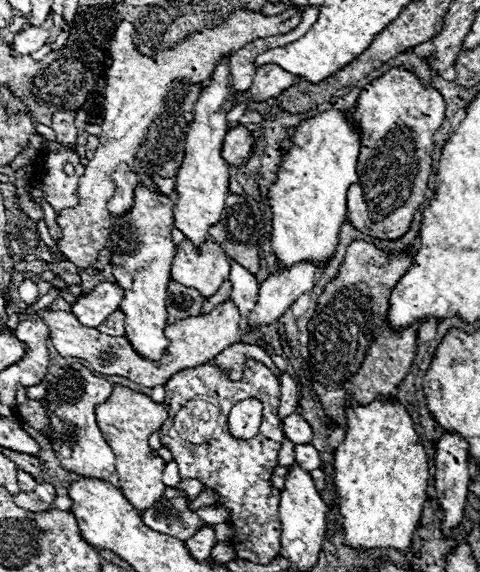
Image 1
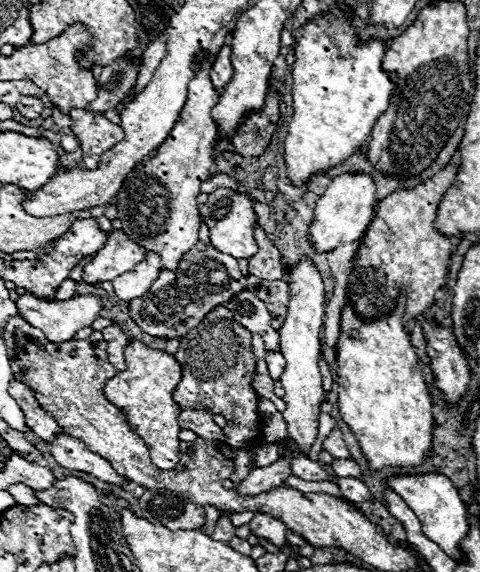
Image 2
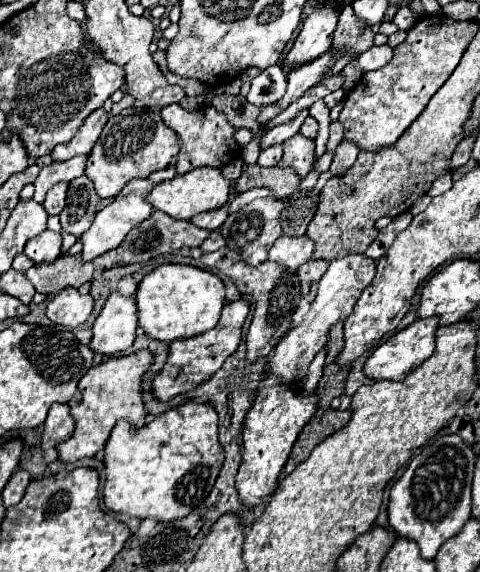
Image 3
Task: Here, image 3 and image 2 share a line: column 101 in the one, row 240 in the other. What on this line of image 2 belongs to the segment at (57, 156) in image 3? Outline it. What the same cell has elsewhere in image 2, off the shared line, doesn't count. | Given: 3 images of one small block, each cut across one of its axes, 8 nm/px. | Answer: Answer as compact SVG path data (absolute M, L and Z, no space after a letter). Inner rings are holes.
M112 230L104 250L100 250L100 254L96 254L94 260L84 266L82 280L88 284L114 280L120 274L134 270L134 266L142 262L144 256L146 250L140 244L132 242L128 234L124 234L122 230Z

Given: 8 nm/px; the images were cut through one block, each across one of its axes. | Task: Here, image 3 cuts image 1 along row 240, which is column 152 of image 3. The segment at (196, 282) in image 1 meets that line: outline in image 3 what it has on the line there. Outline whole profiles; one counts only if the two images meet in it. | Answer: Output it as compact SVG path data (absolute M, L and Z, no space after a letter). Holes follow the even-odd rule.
M144 178L144 180L132 180L132 182L128 182L128 184L122 188L122 192L114 198L112 204L108 204L104 210L100 210L100 212L96 214L92 226L90 226L90 228L82 234L82 238L80 238L82 244L84 244L84 248L82 248L82 258L84 258L84 260L94 260L94 258L102 256L102 254L108 252L108 250L118 248L118 246L124 242L124 236L128 236L128 232L130 232L136 224L144 222L144 220L150 216L150 212L154 210L154 206L146 202L146 194L152 192L152 188L154 188L154 182L150 182L148 178Z

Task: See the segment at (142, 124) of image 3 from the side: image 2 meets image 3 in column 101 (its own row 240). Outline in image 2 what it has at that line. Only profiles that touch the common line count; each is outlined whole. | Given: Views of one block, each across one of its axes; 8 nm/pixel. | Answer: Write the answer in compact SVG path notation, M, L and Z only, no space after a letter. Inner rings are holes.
M204 54L200 56L200 62L196 62L198 72L196 78L192 78L188 86L188 98L184 104L184 110L180 112L180 118L176 120L176 126L172 134L158 146L156 156L144 164L138 164L128 180L124 182L122 190L116 194L114 204L118 208L118 218L122 220L122 230L132 236L138 244L142 244L150 252L160 252L162 256L162 268L174 270L176 262L180 262L182 254L190 250L196 240L198 240L198 226L200 226L200 212L198 212L198 194L200 186L208 176L212 176L212 164L214 164L214 142L218 136L218 126L216 120L212 118L212 108L220 100L220 92L212 86L210 80L210 68L212 68L212 58L206 58Z

